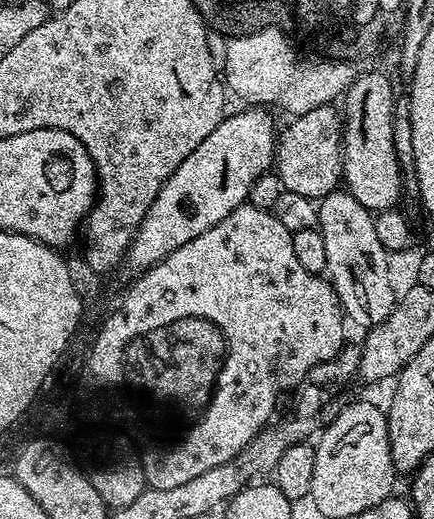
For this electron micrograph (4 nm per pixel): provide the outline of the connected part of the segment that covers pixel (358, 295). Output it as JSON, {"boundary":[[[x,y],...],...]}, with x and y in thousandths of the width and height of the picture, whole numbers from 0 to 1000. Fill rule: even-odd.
{"boundary":[[[781,360],[770,370],[740,382],[730,389],[733,430],[730,441],[747,453],[747,493],[756,497],[751,526],[763,549],[770,551],[779,582],[788,588],[790,605],[806,611],[825,626],[850,630],[873,626],[908,595],[912,563],[908,565],[908,541],[899,536],[899,503],[892,480],[885,478],[866,457],[862,435],[864,412],[841,403],[820,383],[800,372],[795,362]]]}

